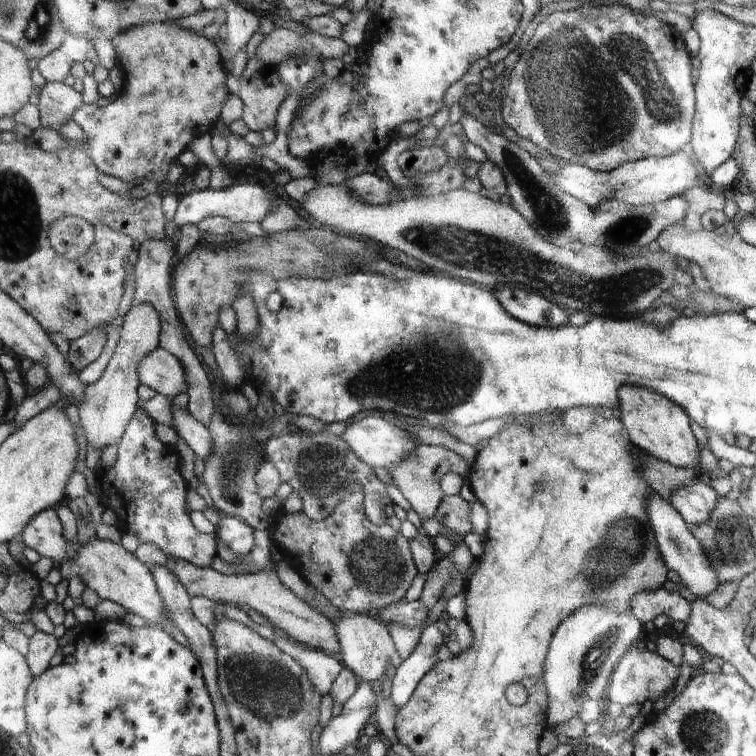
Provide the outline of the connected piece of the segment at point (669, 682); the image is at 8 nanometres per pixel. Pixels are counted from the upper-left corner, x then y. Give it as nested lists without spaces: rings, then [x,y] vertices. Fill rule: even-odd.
[[[637,650],[624,656],[619,662],[619,666],[611,674],[611,680],[607,686],[607,703],[618,702],[624,706],[637,706],[641,709],[644,702],[648,700],[652,705],[656,704],[660,698],[666,696],[666,692],[674,686],[674,680],[678,678],[678,668],[664,656],[660,656],[654,650]]]

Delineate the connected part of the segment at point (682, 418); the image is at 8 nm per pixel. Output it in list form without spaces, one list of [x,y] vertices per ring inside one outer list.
[[[620,384],[619,390],[620,421],[629,433],[630,440],[656,459],[678,468],[694,469],[700,458],[700,446],[696,444],[691,418],[686,416],[686,412],[666,396],[660,396],[658,392],[638,384]]]

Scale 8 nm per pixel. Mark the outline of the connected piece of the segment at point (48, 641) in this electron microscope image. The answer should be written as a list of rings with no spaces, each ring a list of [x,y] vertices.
[[[37,631],[31,638],[31,649],[27,659],[36,677],[42,676],[52,666],[52,658],[61,652],[54,634]]]

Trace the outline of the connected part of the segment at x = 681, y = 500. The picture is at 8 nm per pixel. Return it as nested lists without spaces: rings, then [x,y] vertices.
[[[702,476],[692,480],[670,496],[670,502],[683,515],[687,524],[699,525],[710,518],[719,495]]]

